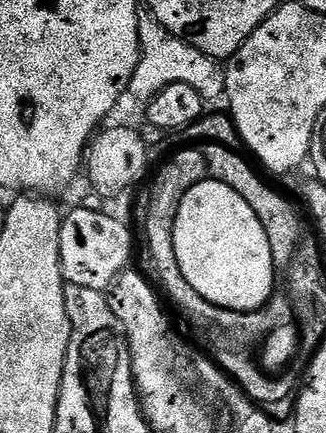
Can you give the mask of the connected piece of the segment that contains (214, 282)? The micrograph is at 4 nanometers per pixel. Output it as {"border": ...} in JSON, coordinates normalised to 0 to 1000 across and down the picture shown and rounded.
{"border":[[[635,413],[580,436],[571,460],[552,469],[546,494],[534,499],[528,547],[552,626],[577,654],[644,702],[736,723],[813,716],[831,702],[825,695],[840,677],[847,630],[834,575],[785,487],[712,432],[684,418]]]}

